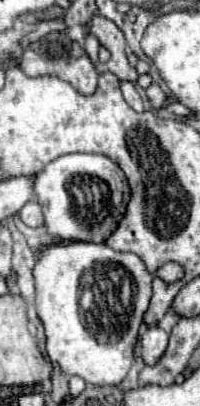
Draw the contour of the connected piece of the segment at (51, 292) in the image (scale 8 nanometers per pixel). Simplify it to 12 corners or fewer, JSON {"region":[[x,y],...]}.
{"region":[[106,243],[40,253],[38,317],[62,373],[118,387],[152,275]]}

